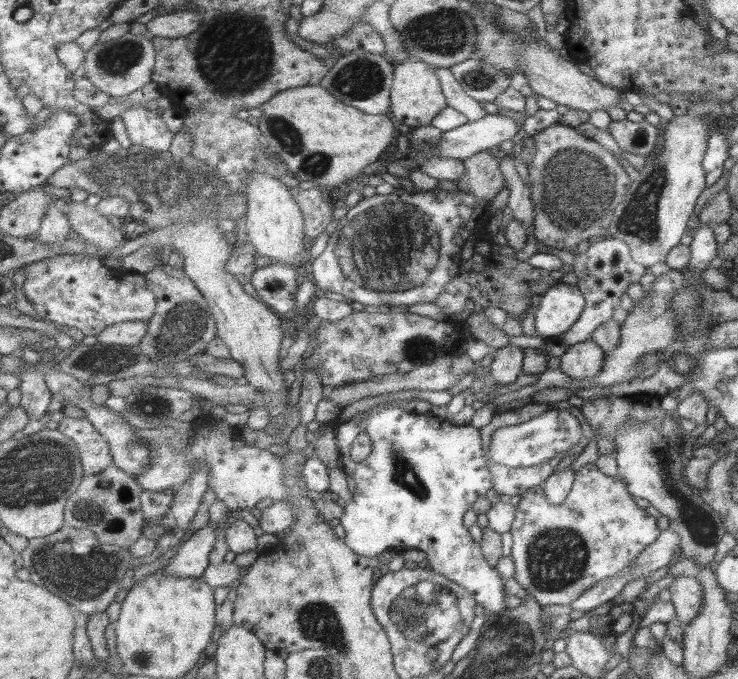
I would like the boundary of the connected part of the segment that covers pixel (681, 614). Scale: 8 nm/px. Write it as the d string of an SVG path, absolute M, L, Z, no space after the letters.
M678 575L670 584L671 602L675 606L676 621L686 627L702 608L703 588L697 578Z

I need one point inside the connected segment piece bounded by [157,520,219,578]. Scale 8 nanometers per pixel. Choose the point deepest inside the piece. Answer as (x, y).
(194, 557)

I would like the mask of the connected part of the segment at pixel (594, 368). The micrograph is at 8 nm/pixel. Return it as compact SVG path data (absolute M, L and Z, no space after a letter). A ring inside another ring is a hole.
M593 338L571 346L561 357L561 370L574 379L597 377L605 367L607 351Z

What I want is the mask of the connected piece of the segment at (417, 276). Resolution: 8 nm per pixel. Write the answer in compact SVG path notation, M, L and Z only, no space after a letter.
M442 188L417 193L398 189L392 195L375 195L362 199L350 214L341 220L332 236L325 240L327 248L313 260L311 278L319 292L334 292L365 306L384 304L394 309L415 304L435 303L440 294L452 285L454 278L464 270L464 250L472 238L487 239L486 227L492 219L492 203L461 190L448 192Z

